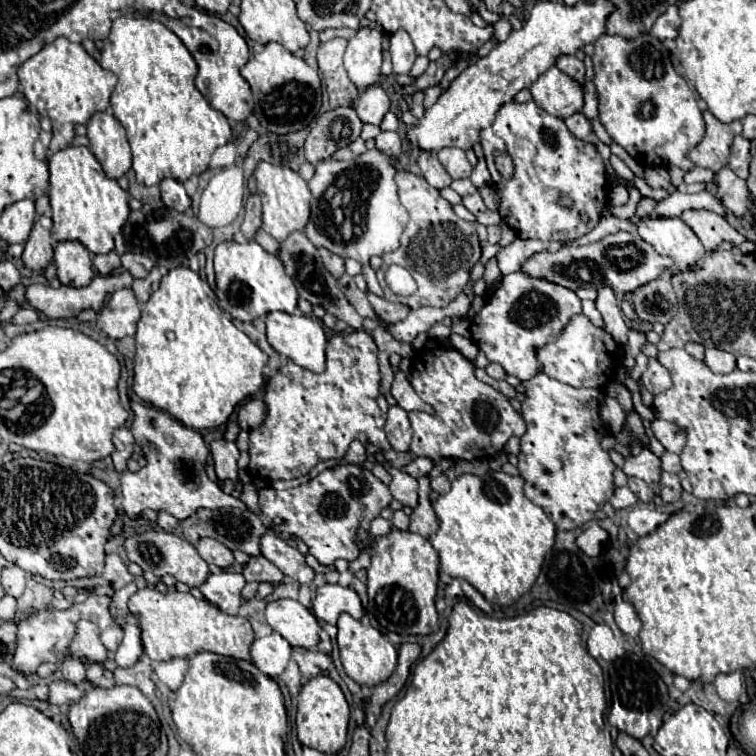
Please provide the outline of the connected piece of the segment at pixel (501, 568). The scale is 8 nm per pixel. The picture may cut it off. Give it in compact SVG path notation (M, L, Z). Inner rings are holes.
M488 471L486 475L460 475L452 481L452 489L440 495L432 507L438 515L438 531L430 539L432 547L440 555L440 569L450 577L466 579L474 589L478 589L490 603L512 605L516 603L534 583L542 569L546 553L554 545L554 523L548 515L524 497L524 479L518 475L508 475L504 471Z

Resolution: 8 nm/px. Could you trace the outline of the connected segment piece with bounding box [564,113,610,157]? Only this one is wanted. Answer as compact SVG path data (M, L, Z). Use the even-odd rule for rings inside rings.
M574 113L572 117L564 119L564 123L566 123L566 127L570 129L570 133L572 133L574 137L578 137L580 141L590 141L592 145L596 145L596 147L600 149L600 155L602 155L602 157L608 157L608 155L610 155L608 147L596 137L590 121L588 121L582 113Z

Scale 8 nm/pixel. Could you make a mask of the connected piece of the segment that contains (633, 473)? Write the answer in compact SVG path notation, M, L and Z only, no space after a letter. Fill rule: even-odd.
M642 449L640 455L632 455L626 459L622 471L628 477L638 477L644 479L646 483L656 483L660 479L660 459L650 451L650 449Z

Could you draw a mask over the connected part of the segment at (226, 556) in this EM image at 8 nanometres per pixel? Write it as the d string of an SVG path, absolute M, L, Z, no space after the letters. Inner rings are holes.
M200 539L200 543L198 543L196 549L198 549L200 557L206 563L212 563L216 567L226 569L226 567L230 567L234 563L232 551L226 545L222 545L220 541L216 541L216 539Z

